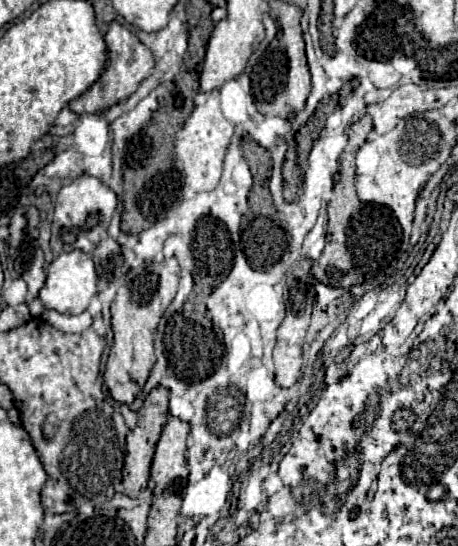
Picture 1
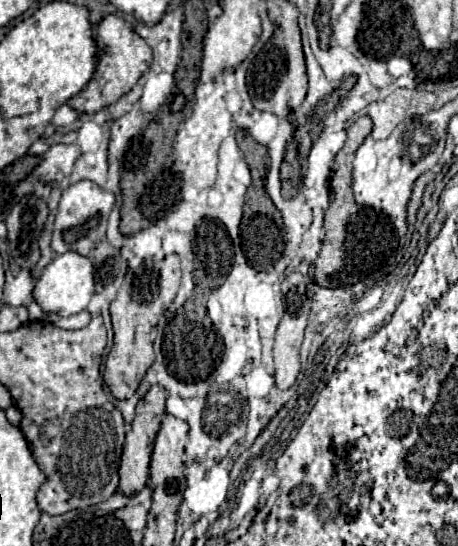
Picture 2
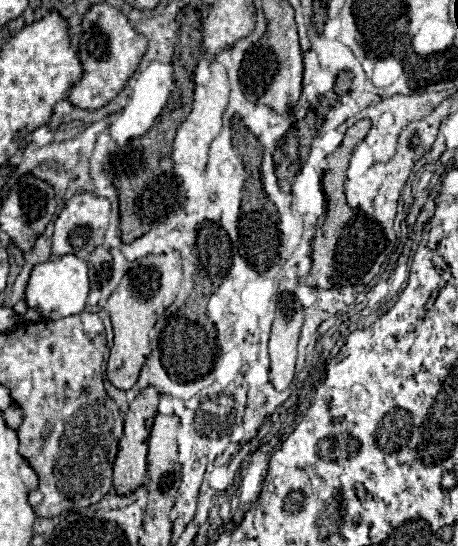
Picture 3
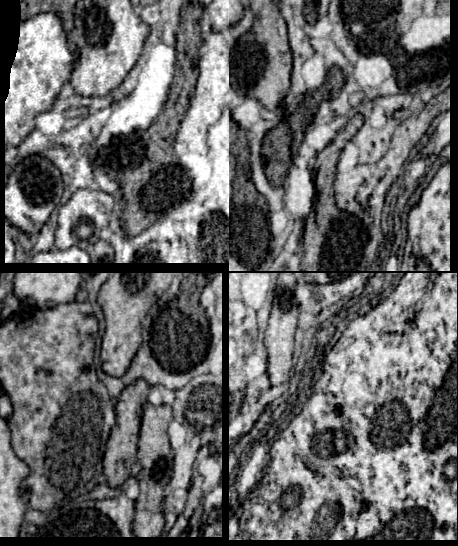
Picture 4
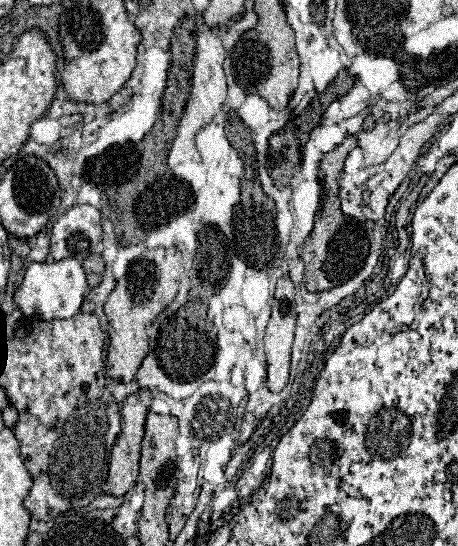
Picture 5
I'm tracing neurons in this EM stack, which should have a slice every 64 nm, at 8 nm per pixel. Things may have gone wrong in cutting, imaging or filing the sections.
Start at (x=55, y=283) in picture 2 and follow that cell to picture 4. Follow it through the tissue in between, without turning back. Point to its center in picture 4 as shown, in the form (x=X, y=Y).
(x=44, y=281)

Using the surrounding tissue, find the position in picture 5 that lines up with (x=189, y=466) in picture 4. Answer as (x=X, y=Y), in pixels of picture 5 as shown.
(x=196, y=475)

